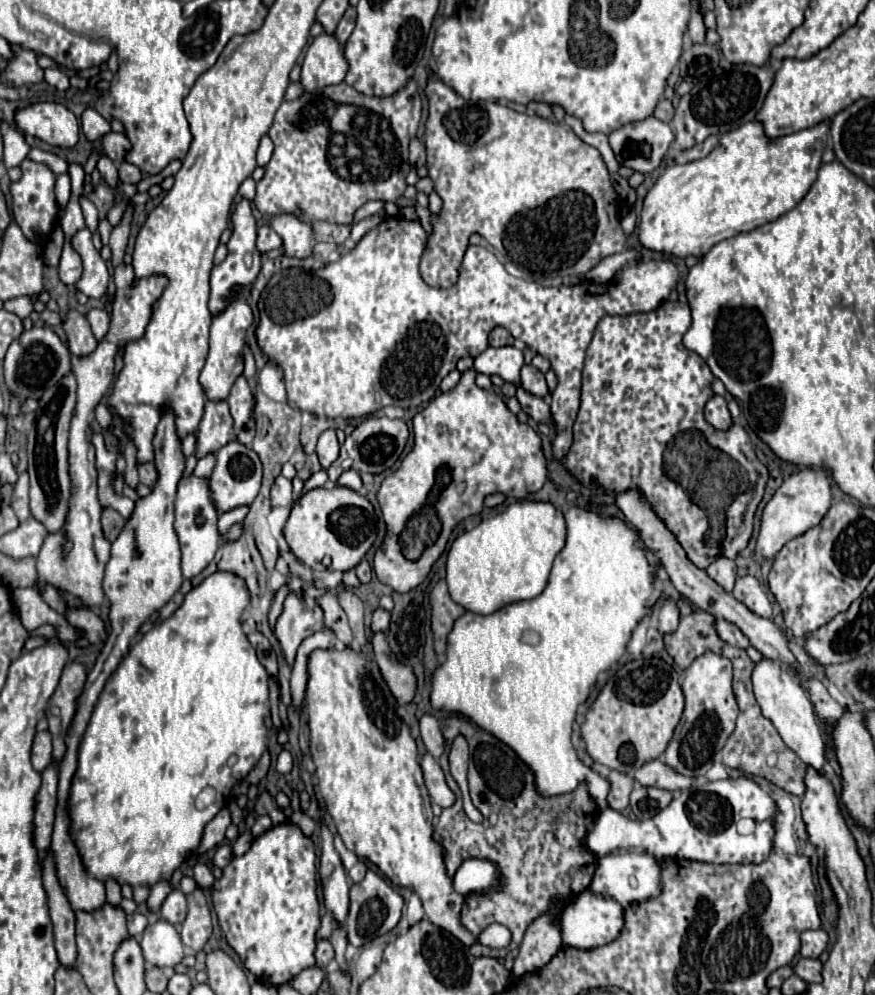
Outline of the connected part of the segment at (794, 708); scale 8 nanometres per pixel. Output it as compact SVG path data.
M763 660L761 664L755 666L753 670L753 690L755 698L763 710L763 716L767 716L773 726L777 728L779 736L783 742L811 768L817 772L825 774L823 764L825 764L825 738L819 726L819 720L815 718L815 710L811 706L811 700L807 698L807 692L799 682L795 682L795 676L787 672L787 668L779 662Z

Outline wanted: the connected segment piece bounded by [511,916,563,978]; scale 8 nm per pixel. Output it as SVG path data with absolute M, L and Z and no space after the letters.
M551 916L537 918L525 932L523 944L511 968L513 978L519 978L527 972L535 972L543 968L557 954L561 946L563 942L561 942L559 926L551 924Z

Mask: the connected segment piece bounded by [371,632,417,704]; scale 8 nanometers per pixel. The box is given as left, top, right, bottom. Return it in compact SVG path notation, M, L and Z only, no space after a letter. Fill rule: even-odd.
M375 632L371 644L373 644L373 650L375 650L375 660L379 664L383 680L387 682L391 694L397 698L399 704L411 702L413 694L415 694L415 686L417 686L413 670L403 666L403 664L399 664L391 656L391 650L387 646L387 640L385 640L383 632Z

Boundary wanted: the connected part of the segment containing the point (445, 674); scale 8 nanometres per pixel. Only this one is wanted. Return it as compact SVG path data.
M573 506L567 510L565 514L565 520L567 520L567 542L563 546L563 550L557 554L555 558L555 564L553 564L553 570L551 570L551 578L549 578L549 584L547 588L533 600L521 600L521 602L513 602L513 604L507 604L503 608L499 608L497 612L489 614L489 616L481 616L481 614L473 614L473 612L465 612L461 614L457 620L455 620L455 626L451 628L451 634L447 636L447 660L435 668L433 672L433 680L431 680L431 706L435 710L445 710L445 712L461 712L463 716L471 718L479 728L487 730L489 734L495 734L495 738L499 738L501 742L505 742L507 746L511 746L519 758L535 772L535 778L537 778L537 790L543 794L543 796L559 796L559 794L567 794L571 790L575 790L581 782L587 784L587 790L589 794L593 796L593 800L597 802L599 808L607 808L607 794L609 794L609 782L607 778L599 776L593 768L585 766L579 756L577 756L577 750L573 748L573 742L571 742L571 732L573 732L573 722L575 722L575 716L577 716L577 706L583 704L587 698L589 698L589 692L597 680L597 676L605 670L611 668L611 664L615 664L625 648L627 648L627 642L633 634L633 630L639 626L639 622L651 612L651 606L649 606L649 598L655 590L655 576L657 576L657 568L659 566L653 566L647 558L647 552L645 548L637 546L635 542L639 540L639 532L635 528L631 528L629 524L625 524L621 518L617 516L601 516L601 514L595 514L595 512L589 512L585 508L579 508L579 506Z

